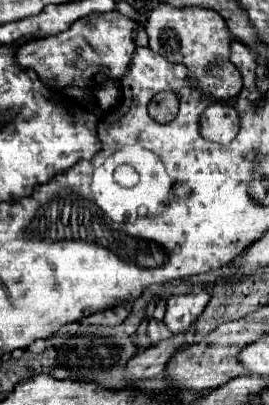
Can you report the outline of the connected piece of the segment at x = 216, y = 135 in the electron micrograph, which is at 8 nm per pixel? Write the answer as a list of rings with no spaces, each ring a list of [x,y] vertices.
[[[220,102],[210,105],[200,117],[200,132],[206,140],[217,142],[223,146],[230,144],[238,134],[238,112],[232,106]]]

